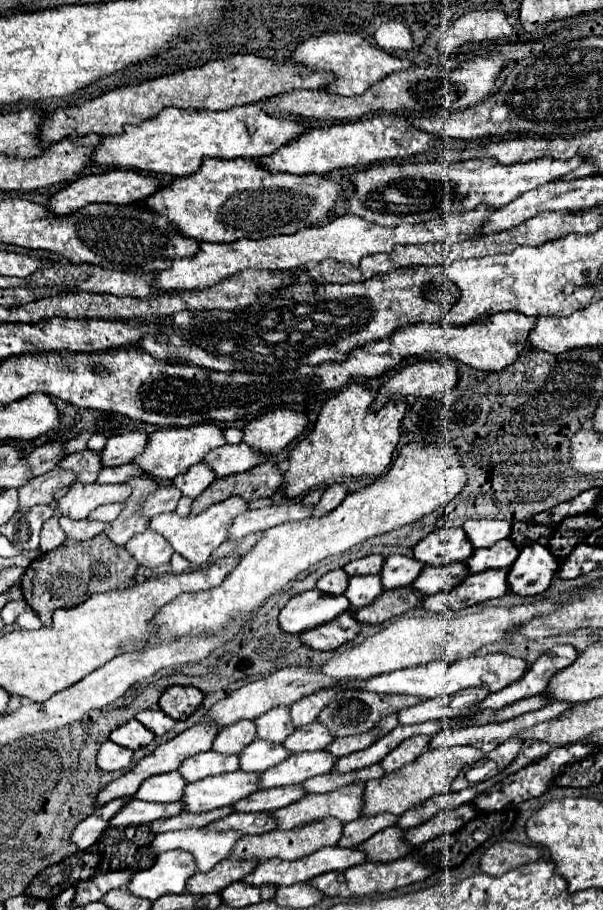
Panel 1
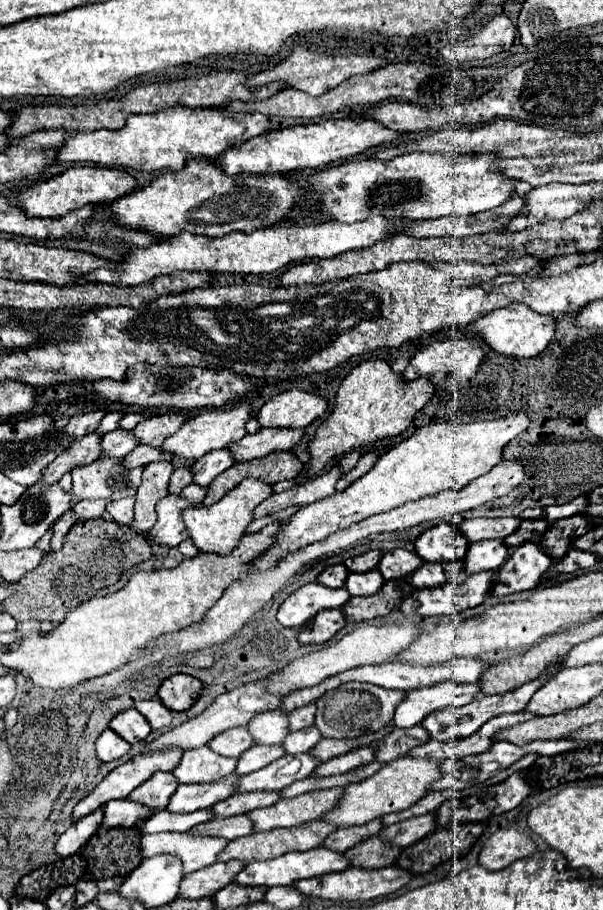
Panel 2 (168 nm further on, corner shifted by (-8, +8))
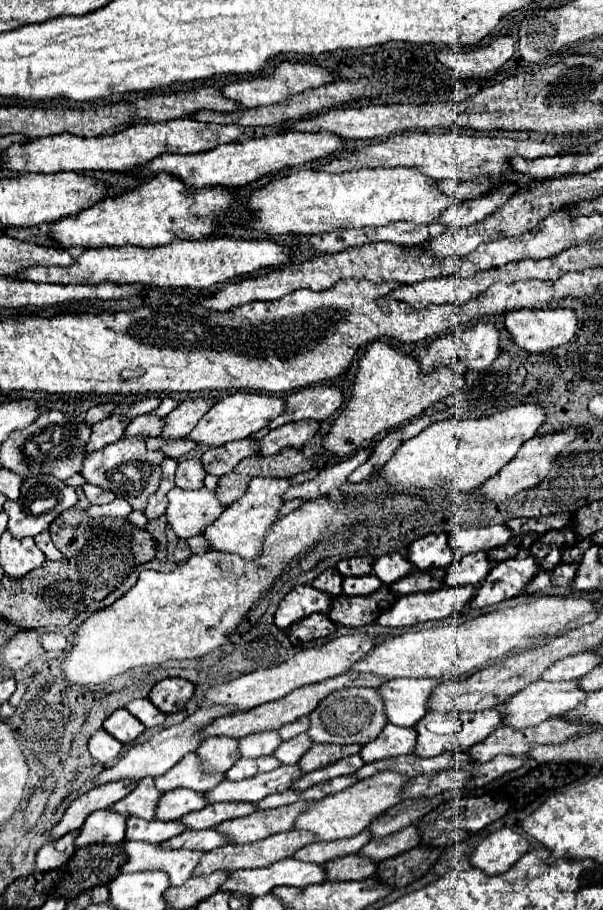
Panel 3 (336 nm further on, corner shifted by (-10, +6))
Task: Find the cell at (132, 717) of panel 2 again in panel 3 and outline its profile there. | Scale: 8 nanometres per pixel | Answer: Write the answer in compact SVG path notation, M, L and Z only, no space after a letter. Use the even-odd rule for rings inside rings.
M117 709L111 717L107 717L103 729L111 733L115 739L119 739L121 743L131 743L141 733L145 733L145 727L127 709Z

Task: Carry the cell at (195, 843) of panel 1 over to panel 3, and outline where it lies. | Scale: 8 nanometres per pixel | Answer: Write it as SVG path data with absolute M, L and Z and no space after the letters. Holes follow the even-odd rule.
M125 841L127 851L127 863L121 867L123 873L135 873L135 871L147 871L147 869L163 869L169 875L171 885L179 887L183 881L187 881L195 867L199 865L199 859L205 855L205 851L175 851L165 849L159 843L143 843L143 841Z

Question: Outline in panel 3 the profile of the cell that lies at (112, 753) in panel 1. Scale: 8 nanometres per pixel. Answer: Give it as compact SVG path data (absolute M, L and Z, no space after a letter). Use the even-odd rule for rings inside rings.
M97 731L91 739L89 739L89 753L93 755L95 761L99 763L111 763L113 759L119 757L123 749L123 743L113 739L113 735L109 735L107 731Z

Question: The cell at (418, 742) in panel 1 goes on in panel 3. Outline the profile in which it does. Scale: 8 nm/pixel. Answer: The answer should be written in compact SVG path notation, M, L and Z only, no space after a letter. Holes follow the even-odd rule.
M387 723L387 727L381 731L381 735L375 741L363 745L359 755L363 757L365 763L371 763L371 761L387 759L387 757L413 753L415 745L417 745L415 727L397 727Z

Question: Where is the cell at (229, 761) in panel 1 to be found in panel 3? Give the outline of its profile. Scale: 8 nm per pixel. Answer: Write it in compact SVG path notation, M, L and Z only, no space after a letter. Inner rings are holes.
M187 753L173 769L169 769L161 777L155 777L155 787L159 787L159 791L163 793L179 787L197 789L205 793L211 791L211 787L217 787L223 779L225 775L211 775L209 771L203 771L203 767L199 767L199 755Z

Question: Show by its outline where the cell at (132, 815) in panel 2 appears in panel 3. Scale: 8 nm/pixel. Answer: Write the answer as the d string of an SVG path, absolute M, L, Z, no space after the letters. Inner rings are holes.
M99 809L83 823L75 845L85 847L95 843L121 843L125 839L125 821L127 815L119 815L111 809Z

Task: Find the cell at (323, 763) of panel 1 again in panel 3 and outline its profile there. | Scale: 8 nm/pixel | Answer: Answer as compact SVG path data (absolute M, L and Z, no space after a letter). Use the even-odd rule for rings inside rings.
M281 765L269 773L259 773L255 777L243 779L243 781L225 779L215 789L207 791L205 797L209 799L209 803L217 803L217 801L257 803L257 801L265 799L267 795L287 791L301 775L303 775L303 771L299 769L299 765Z

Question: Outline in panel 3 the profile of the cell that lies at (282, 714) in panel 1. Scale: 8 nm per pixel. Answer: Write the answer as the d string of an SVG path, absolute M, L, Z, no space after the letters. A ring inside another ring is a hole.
M261 731L259 735L247 735L239 741L239 751L243 757L261 757L261 755L273 755L275 749L281 745L277 731Z

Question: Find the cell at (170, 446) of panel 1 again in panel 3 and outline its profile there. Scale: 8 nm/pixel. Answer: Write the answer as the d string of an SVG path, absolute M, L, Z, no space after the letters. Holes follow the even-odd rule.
M233 393L221 401L217 401L197 423L197 427L187 435L187 439L205 445L205 447L219 447L229 441L245 439L257 433L259 429L267 427L269 419L277 417L283 411L285 403L279 397L267 397L267 395L257 395L257 393Z

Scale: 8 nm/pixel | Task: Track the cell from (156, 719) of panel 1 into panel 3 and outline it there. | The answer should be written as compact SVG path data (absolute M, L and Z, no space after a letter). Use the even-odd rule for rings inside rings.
M135 699L131 703L125 705L129 713L133 713L145 727L157 727L163 725L165 721L165 713L159 711L149 699Z

